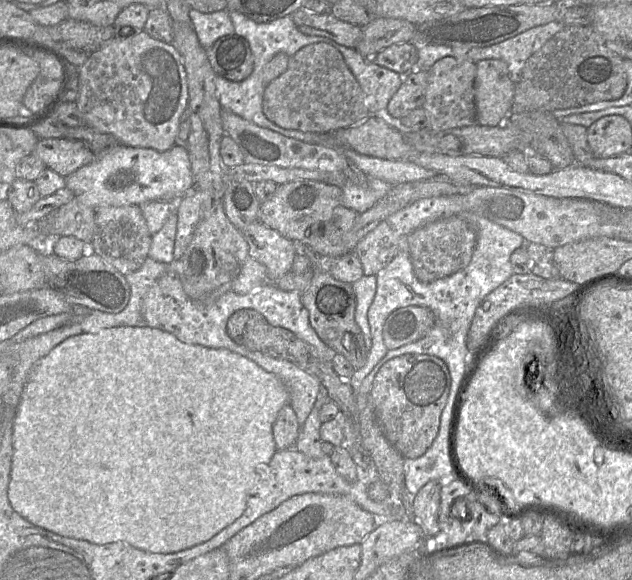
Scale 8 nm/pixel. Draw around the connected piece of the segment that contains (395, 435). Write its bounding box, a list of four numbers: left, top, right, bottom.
[370,354,451,458]

